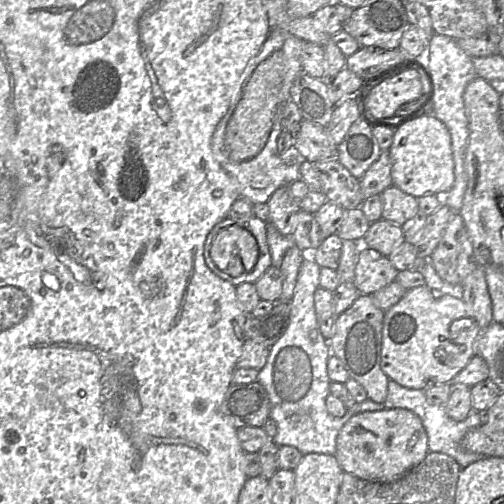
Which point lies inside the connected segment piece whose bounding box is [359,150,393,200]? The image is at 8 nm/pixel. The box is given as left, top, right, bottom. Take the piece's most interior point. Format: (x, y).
(377, 178)

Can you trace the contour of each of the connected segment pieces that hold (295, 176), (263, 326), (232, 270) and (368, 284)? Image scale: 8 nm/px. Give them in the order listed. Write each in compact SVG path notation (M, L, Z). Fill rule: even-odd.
M281 107L276 115L273 128L267 140L264 149L253 159L241 163L232 163L228 160L224 152L225 130L227 127L227 114L219 122L211 139L211 149L215 160L237 183L241 198L249 200L255 205L255 215L266 220L264 215L264 206L270 197L283 185L289 185L294 181L300 180L301 177L297 172L299 164L287 165L279 157L278 138L282 131L281 126Z
M277 301L273 309L262 317L247 314L244 325L245 339L271 347L285 333L291 314L291 304L286 301Z
M231 225L213 239L210 256L215 265L232 277L254 268L259 248L255 237L245 228Z
M362 242L354 275L360 294L371 295L395 282L398 272L387 257Z

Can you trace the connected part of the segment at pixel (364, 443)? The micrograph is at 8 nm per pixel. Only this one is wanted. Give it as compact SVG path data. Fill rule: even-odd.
M394 408L351 417L338 433L335 457L344 472L366 481L391 483L420 464L428 453L428 437L420 418L409 410Z

